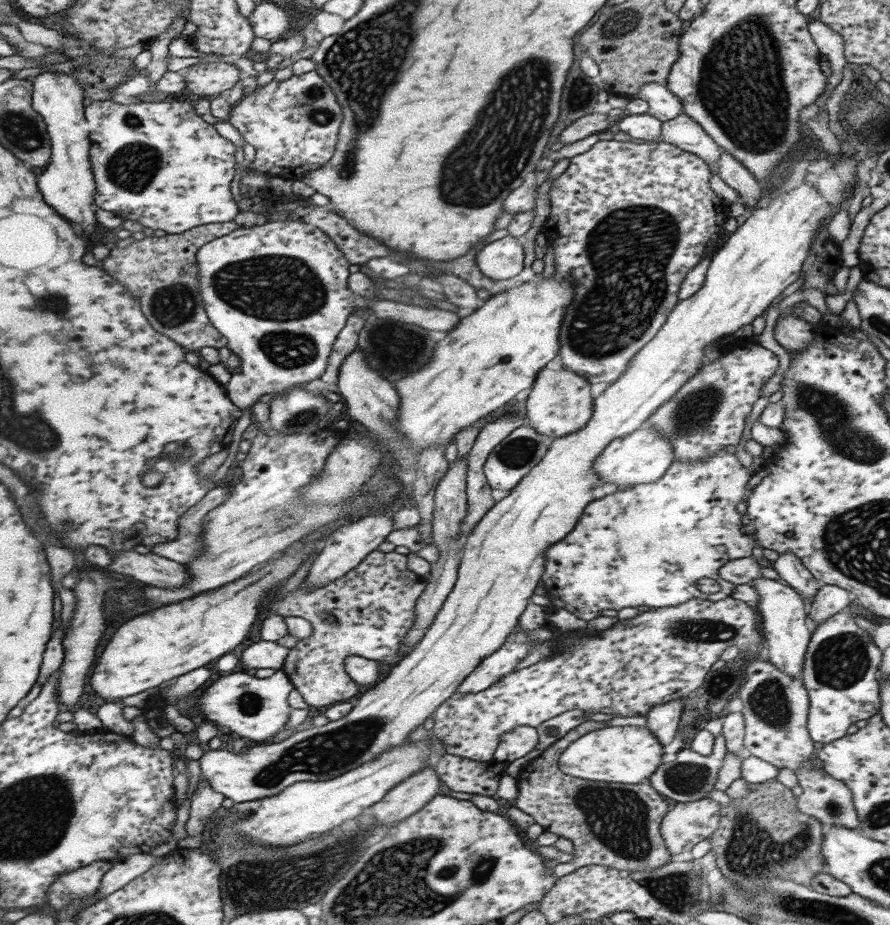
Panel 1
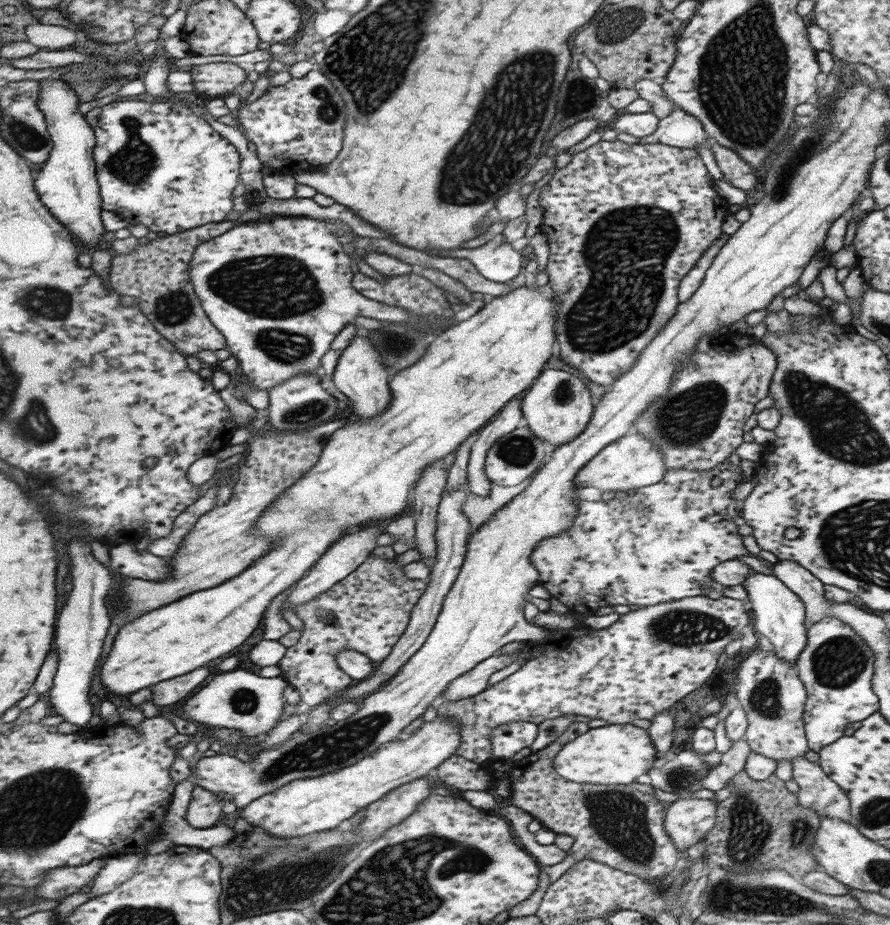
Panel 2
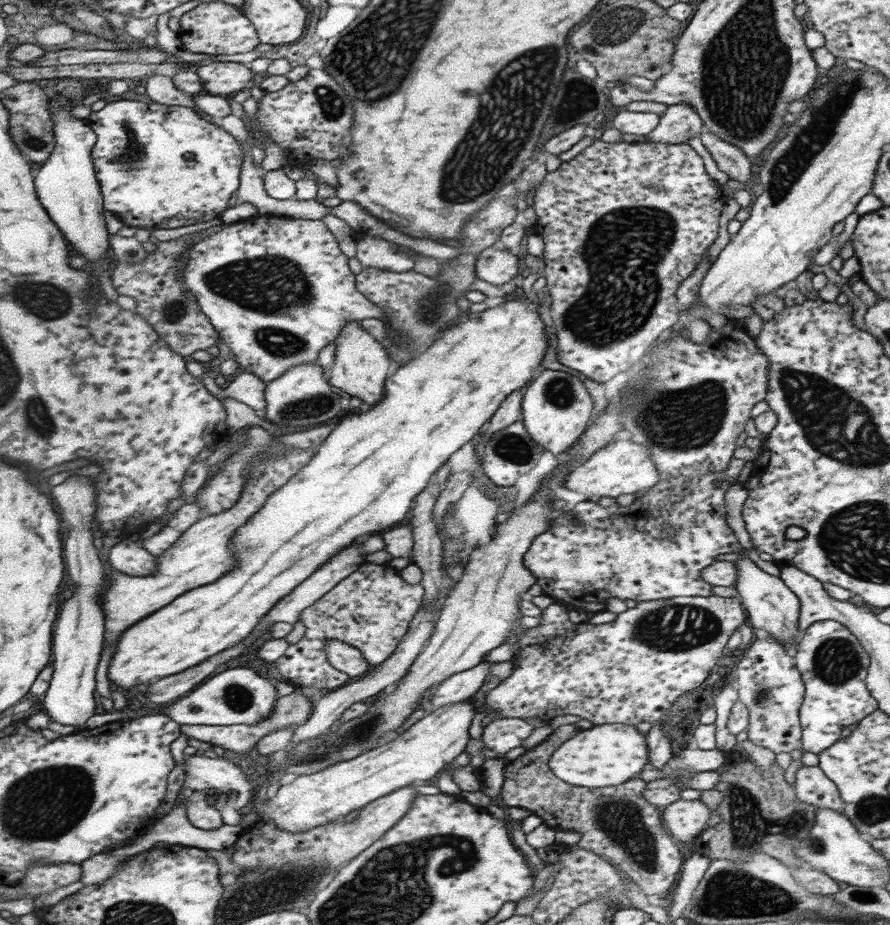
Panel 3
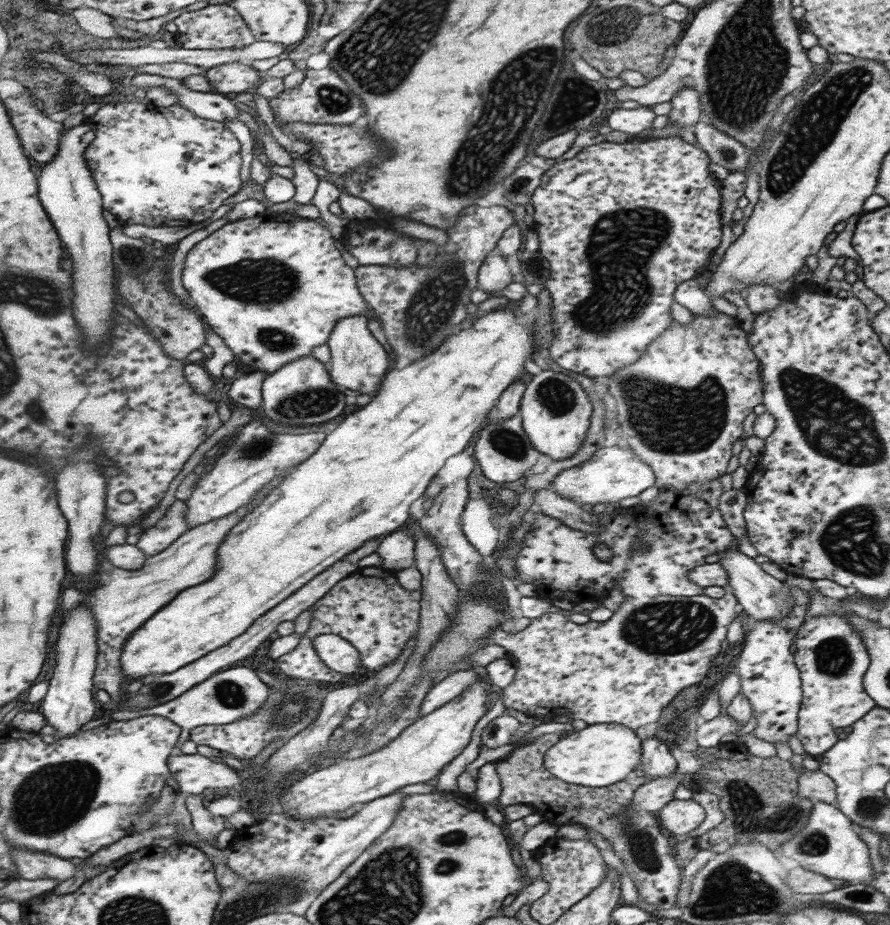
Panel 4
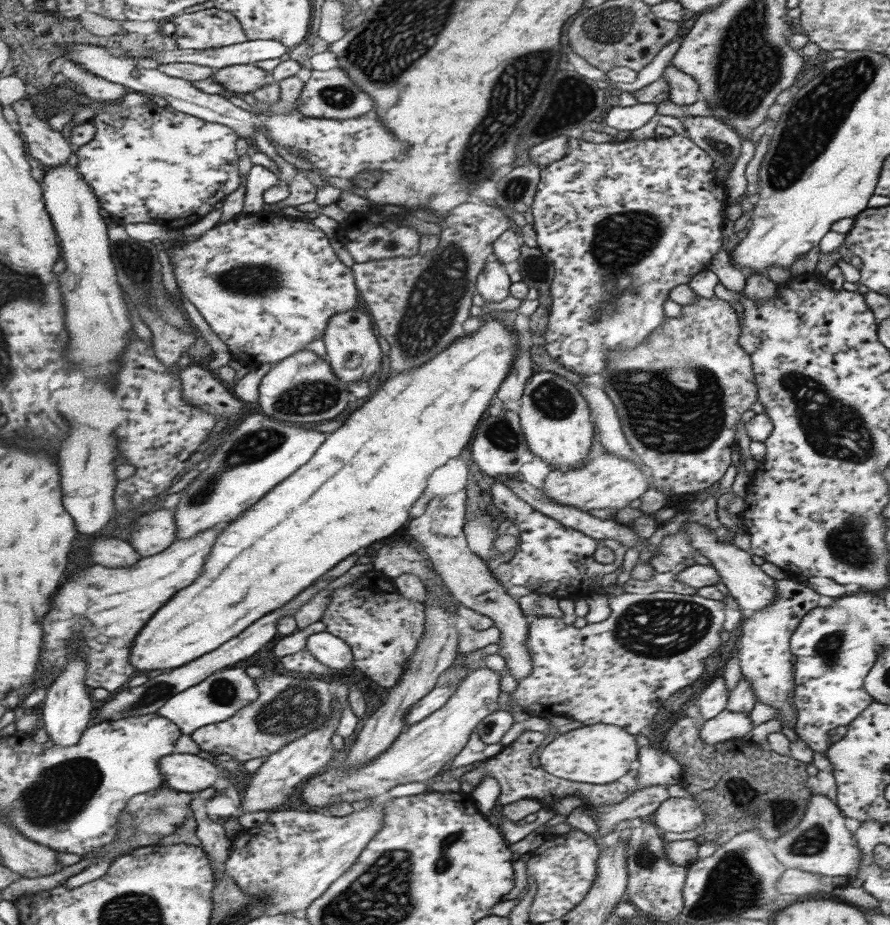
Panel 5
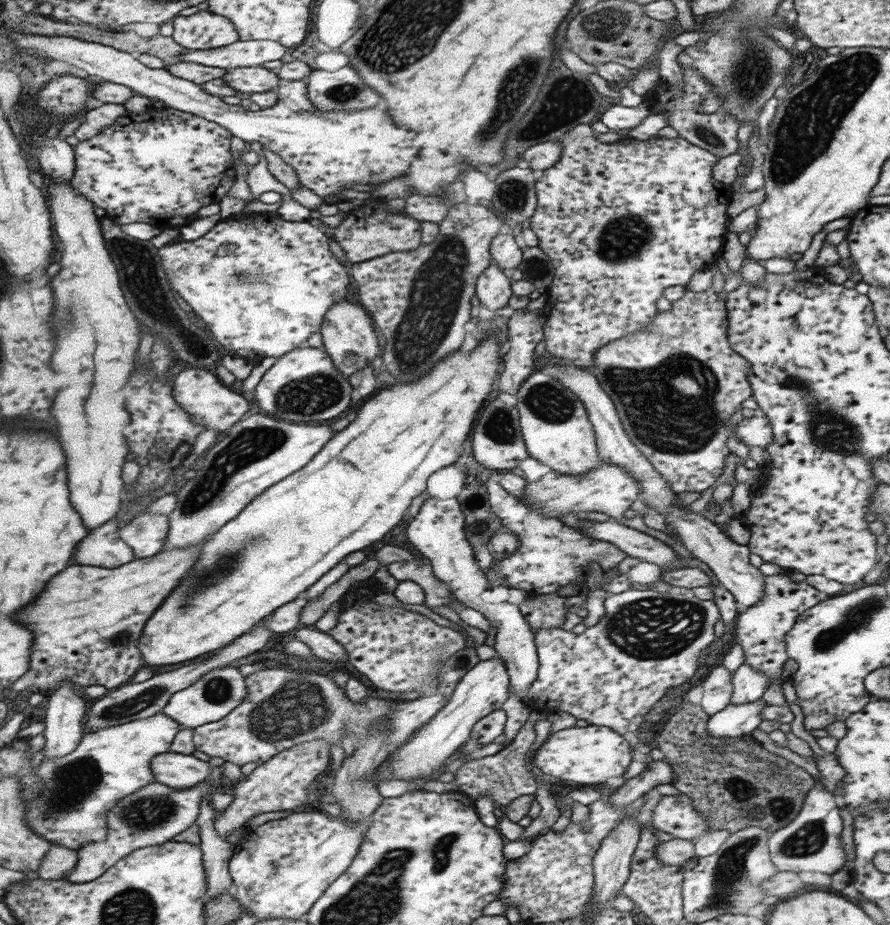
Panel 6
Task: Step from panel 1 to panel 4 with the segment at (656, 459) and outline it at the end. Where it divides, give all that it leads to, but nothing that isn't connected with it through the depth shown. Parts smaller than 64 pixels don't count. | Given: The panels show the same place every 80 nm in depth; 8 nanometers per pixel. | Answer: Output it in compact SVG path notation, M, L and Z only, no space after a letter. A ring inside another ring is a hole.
M614 444L597 449L583 463L561 470L550 484L557 492L565 494L567 499L578 498L581 507L590 510L597 503L619 503L621 499L637 496L649 486L654 486L654 482L655 477L649 466L641 462L628 445L623 447Z

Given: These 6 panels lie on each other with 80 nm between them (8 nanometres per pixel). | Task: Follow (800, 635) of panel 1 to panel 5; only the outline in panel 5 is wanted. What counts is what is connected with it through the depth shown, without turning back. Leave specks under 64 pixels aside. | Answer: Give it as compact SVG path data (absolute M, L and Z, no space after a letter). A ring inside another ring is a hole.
M690 525L689 528L685 528L685 533L689 535L690 545L697 554L707 558L709 565L717 571L720 578L719 587L734 598L740 610L757 612L774 601L776 595L774 580L767 574L763 574L762 567L753 564L750 553L743 552L731 541L727 543L715 541L713 534L709 534L709 530L705 530L703 526Z

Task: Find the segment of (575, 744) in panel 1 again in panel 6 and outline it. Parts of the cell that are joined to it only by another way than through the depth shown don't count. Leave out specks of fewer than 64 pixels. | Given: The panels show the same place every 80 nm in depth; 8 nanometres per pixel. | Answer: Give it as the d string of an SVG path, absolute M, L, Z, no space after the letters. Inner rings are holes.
M573 726L547 737L536 750L533 760L543 775L577 785L604 784L607 778L626 776L631 761L629 747L623 735L606 726Z

